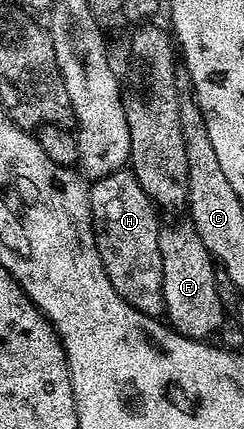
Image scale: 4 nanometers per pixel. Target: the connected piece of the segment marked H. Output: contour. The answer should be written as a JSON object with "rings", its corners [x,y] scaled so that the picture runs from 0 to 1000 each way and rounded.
{"rings":[[[529,396],[451,401],[439,410],[402,410],[389,422],[361,438],[361,473],[393,573],[410,583],[443,657],[459,657],[475,685],[492,685],[492,695],[557,723],[598,737],[660,739],[680,706],[664,674],[672,629],[656,601],[656,515],[639,478]]]}

